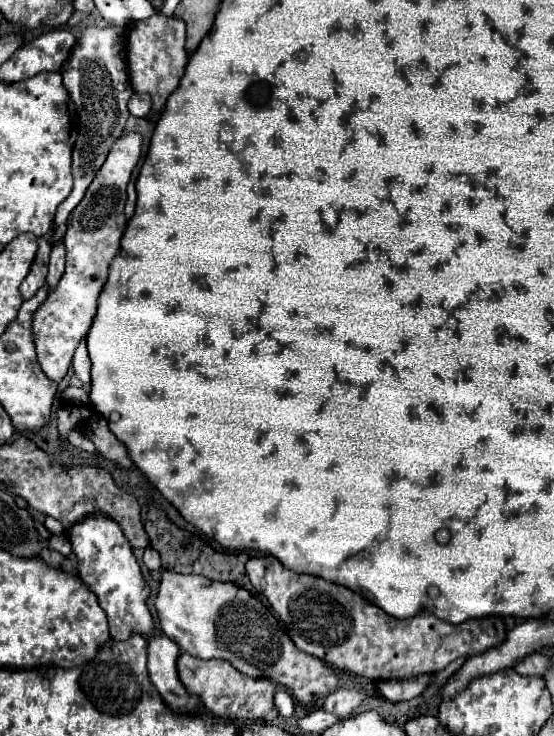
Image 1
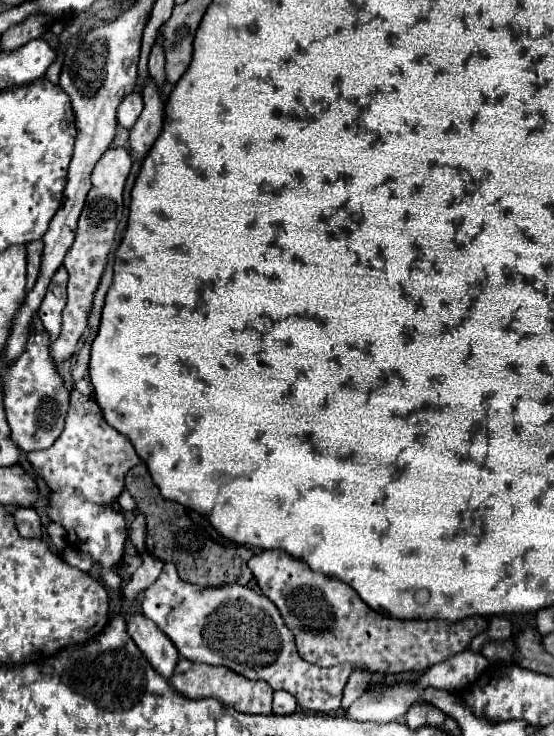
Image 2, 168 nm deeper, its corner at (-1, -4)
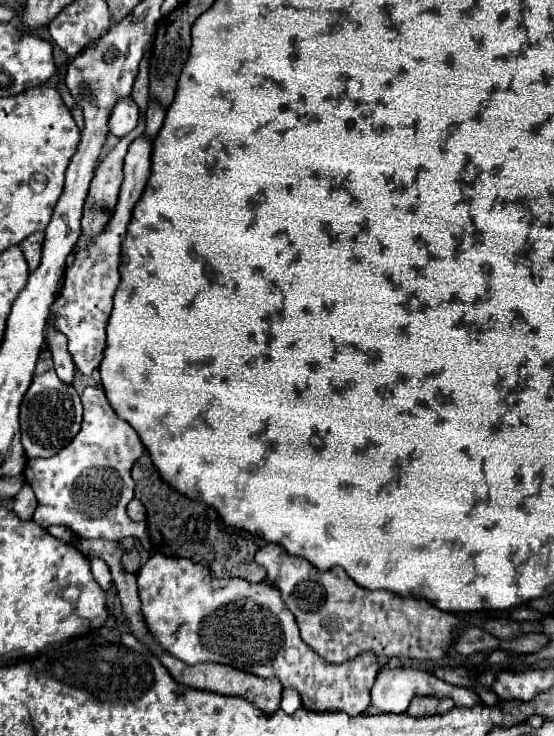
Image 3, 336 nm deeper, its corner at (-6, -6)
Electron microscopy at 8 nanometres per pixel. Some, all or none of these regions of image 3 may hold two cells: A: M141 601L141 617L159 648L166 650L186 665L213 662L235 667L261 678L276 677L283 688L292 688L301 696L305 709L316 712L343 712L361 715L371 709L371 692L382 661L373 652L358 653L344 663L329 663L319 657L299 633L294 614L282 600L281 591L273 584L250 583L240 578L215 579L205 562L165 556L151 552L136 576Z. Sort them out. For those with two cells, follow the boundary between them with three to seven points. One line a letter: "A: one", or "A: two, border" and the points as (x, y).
A: one

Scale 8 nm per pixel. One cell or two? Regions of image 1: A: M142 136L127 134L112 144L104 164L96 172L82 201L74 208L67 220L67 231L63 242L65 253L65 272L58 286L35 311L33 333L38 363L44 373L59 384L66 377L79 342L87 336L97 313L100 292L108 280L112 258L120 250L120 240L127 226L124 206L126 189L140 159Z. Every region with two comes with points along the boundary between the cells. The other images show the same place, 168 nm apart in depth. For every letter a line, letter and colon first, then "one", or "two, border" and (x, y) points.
A: one

